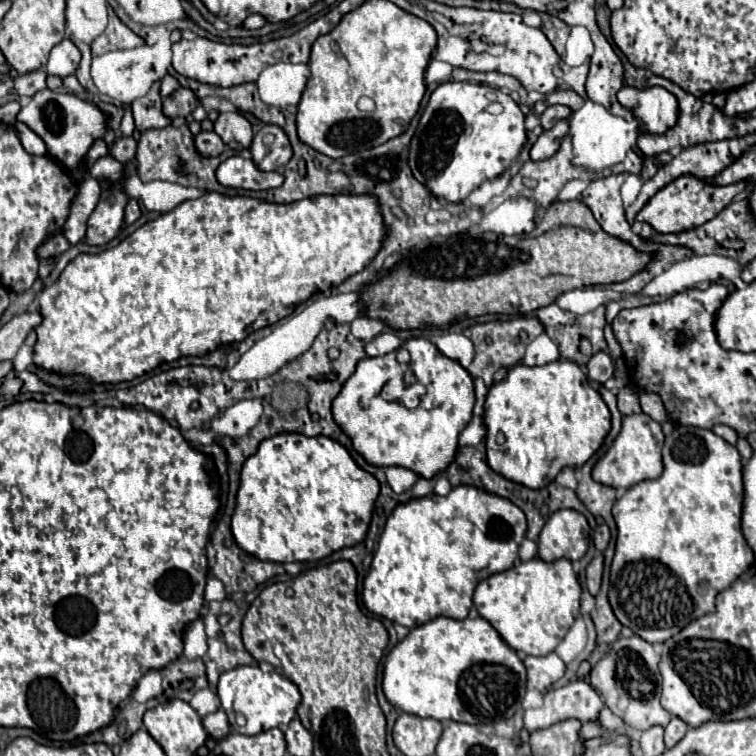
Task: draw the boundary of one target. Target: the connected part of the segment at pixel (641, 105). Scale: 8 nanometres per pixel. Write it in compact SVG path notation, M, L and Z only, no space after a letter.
M623 86L617 94L619 102L633 110L639 128L653 134L663 134L677 122L677 98L665 88L653 86L647 90L637 90L631 86Z

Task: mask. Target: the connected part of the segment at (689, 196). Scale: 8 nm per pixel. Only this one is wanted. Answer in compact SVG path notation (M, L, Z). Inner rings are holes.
M681 176L667 184L663 190L659 190L637 214L637 222L649 224L659 234L677 234L691 230L695 226L703 226L711 218L715 218L725 206L731 204L731 200L745 190L745 182L737 182L731 186L711 186L705 180L699 180L695 176Z

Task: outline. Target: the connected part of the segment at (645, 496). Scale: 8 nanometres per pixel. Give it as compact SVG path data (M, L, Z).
M675 426L673 434L665 438L663 446L663 462L665 472L657 480L643 480L629 488L613 506L613 516L617 522L617 550L611 564L611 588L609 588L609 602L617 616L617 620L623 626L629 626L637 636L641 636L647 642L665 642L667 638L675 636L681 628L691 624L695 618L701 618L715 610L715 596L731 586L737 576L741 576L751 564L753 564L753 550L749 548L743 532L741 532L741 510L743 510L743 464L741 456L735 446L713 434L711 430L695 428L695 426Z

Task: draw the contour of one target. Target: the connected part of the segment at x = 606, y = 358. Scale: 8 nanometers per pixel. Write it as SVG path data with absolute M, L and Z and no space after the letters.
M597 352L597 354L591 356L591 360L587 364L587 370L589 370L589 380L605 384L613 376L615 366L613 366L613 360L607 352Z

